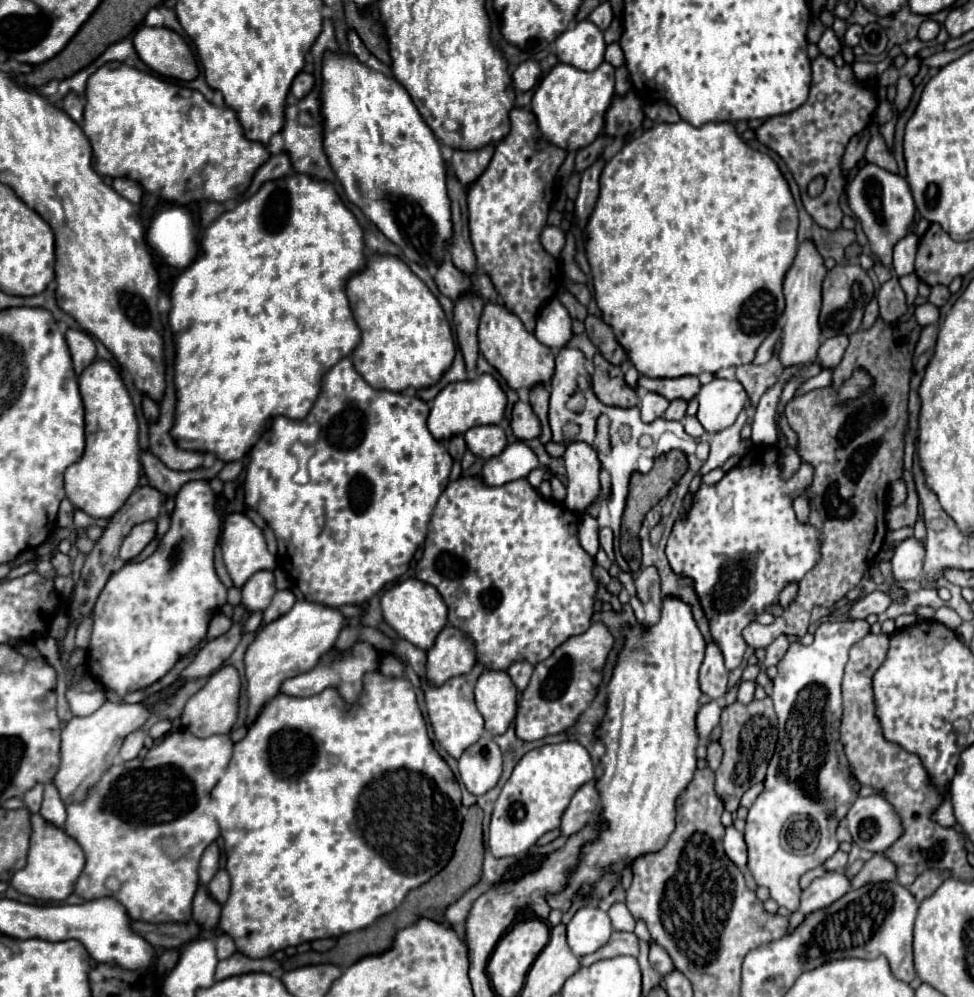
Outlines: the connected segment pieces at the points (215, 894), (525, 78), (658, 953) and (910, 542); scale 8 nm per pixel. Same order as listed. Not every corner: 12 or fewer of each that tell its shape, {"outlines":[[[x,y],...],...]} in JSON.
{"outlines":[[[225,869],[207,885],[207,893],[223,905],[229,897],[229,875]],[[521,63],[511,73],[515,91],[525,93],[541,75],[539,63]],[[651,943],[649,961],[661,975],[671,973],[673,961],[657,943]],[[907,537],[891,559],[893,577],[919,577],[925,557],[923,543]]]}

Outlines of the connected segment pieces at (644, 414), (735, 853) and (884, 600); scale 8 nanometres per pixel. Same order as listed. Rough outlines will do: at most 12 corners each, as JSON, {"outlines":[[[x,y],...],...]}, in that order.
{"outlines":[[[659,393],[641,397],[641,419],[661,417],[669,401]],[[729,825],[723,837],[727,857],[739,869],[747,865],[743,833]],[[873,591],[853,603],[847,619],[865,619],[891,605],[885,591]]]}

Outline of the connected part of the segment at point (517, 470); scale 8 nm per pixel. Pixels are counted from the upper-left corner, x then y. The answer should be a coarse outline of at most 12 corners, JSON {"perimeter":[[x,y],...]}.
{"perimeter":[[523,441],[485,461],[485,485],[527,477],[539,461]]}

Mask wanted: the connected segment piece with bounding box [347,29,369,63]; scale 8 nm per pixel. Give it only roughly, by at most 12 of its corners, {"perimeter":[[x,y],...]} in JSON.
{"perimeter":[[353,29],[347,31],[347,49],[361,63],[369,59],[369,49]]}

